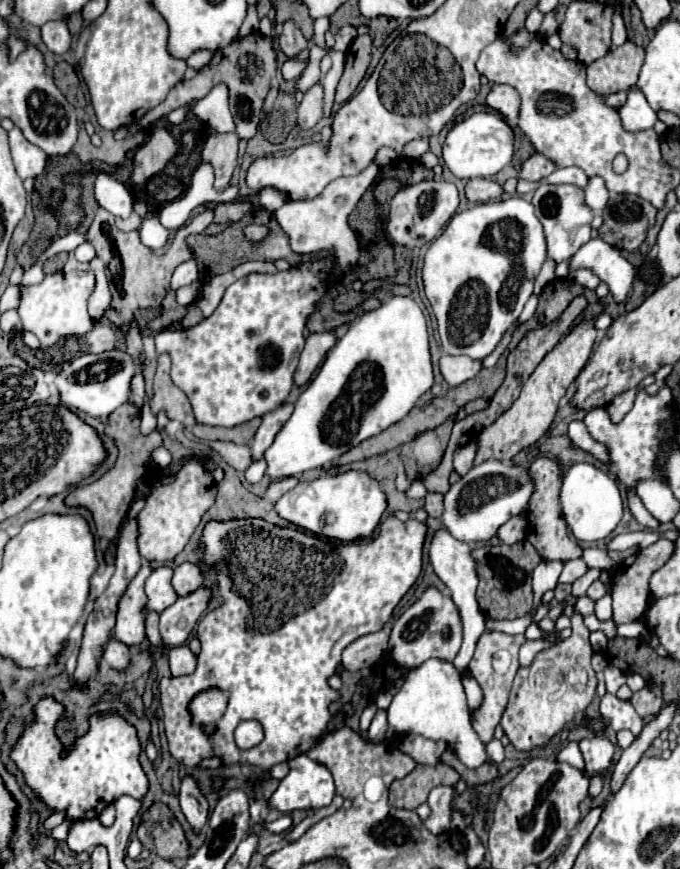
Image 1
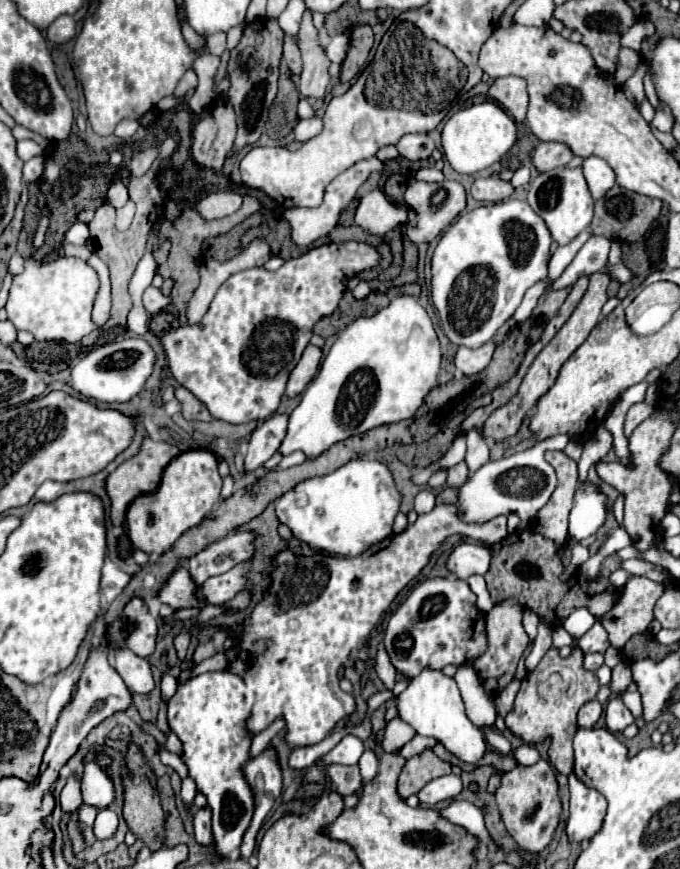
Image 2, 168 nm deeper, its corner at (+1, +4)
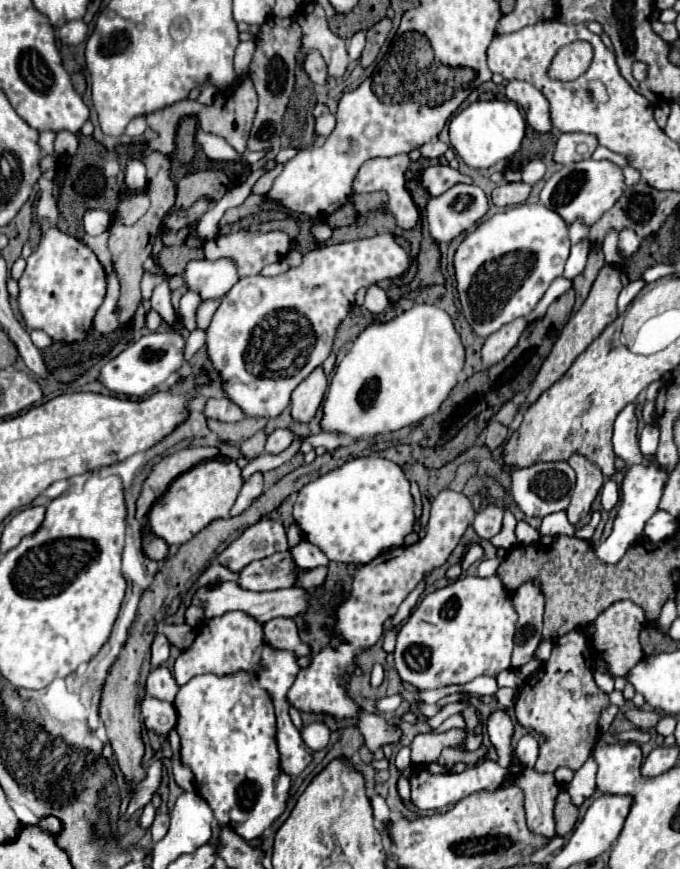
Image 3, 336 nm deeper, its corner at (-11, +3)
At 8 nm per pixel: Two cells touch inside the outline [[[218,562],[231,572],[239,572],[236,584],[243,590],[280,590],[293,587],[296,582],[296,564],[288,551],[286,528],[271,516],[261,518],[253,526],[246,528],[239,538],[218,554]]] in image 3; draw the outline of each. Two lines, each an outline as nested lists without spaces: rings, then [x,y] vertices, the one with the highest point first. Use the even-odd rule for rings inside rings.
[[[271,516],[261,518],[246,528],[221,554],[218,562],[231,572],[240,572],[253,561],[288,551],[286,528]]]
[[[290,551],[279,552],[263,560],[248,564],[239,572],[238,587],[252,592],[263,592],[293,587],[296,564]]]

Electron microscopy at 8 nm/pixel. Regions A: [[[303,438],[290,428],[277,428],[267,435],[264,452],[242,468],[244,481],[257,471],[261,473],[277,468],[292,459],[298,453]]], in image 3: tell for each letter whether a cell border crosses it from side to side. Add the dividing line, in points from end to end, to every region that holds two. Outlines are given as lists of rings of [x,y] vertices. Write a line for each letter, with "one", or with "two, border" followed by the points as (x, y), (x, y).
A: two, border (298, 438), (285, 450), (277, 454), (264, 452)

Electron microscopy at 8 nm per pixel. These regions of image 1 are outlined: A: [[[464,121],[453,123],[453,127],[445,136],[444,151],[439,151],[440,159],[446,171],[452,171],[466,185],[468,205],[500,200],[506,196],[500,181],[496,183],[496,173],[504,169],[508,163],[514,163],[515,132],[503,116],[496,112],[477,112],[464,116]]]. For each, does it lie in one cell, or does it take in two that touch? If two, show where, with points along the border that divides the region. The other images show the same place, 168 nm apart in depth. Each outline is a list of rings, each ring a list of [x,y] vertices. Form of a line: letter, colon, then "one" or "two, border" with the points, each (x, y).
A: two, border (495, 178), (478, 176), (463, 181)

